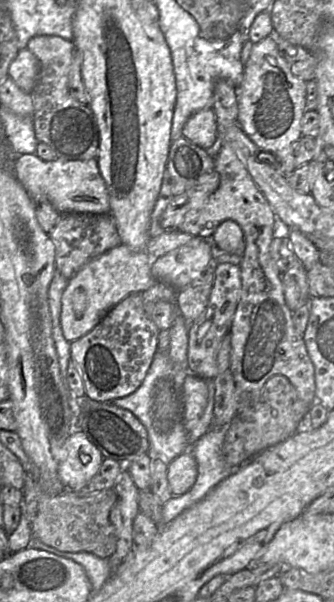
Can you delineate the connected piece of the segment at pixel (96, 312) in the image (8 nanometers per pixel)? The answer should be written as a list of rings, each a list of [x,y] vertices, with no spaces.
[[[122,243],[84,265],[68,280],[61,296],[60,325],[64,338],[68,342],[81,338],[98,325],[105,315],[124,298],[132,293],[149,289],[157,281],[151,272],[151,262],[152,259],[145,251],[135,251]]]

